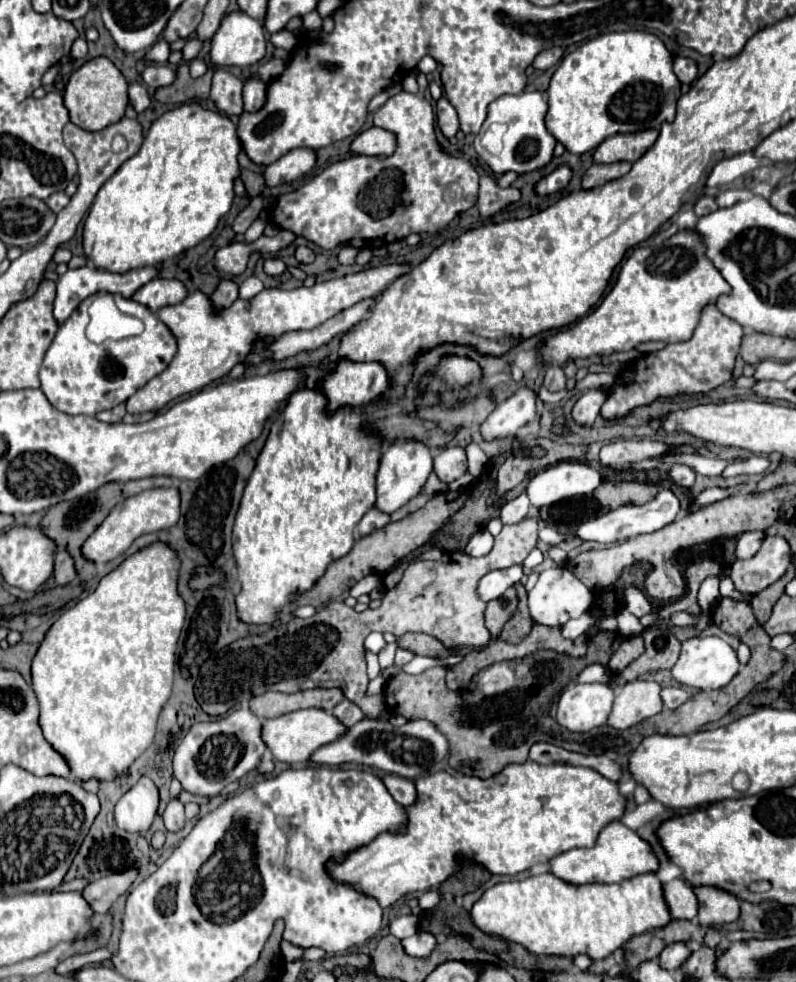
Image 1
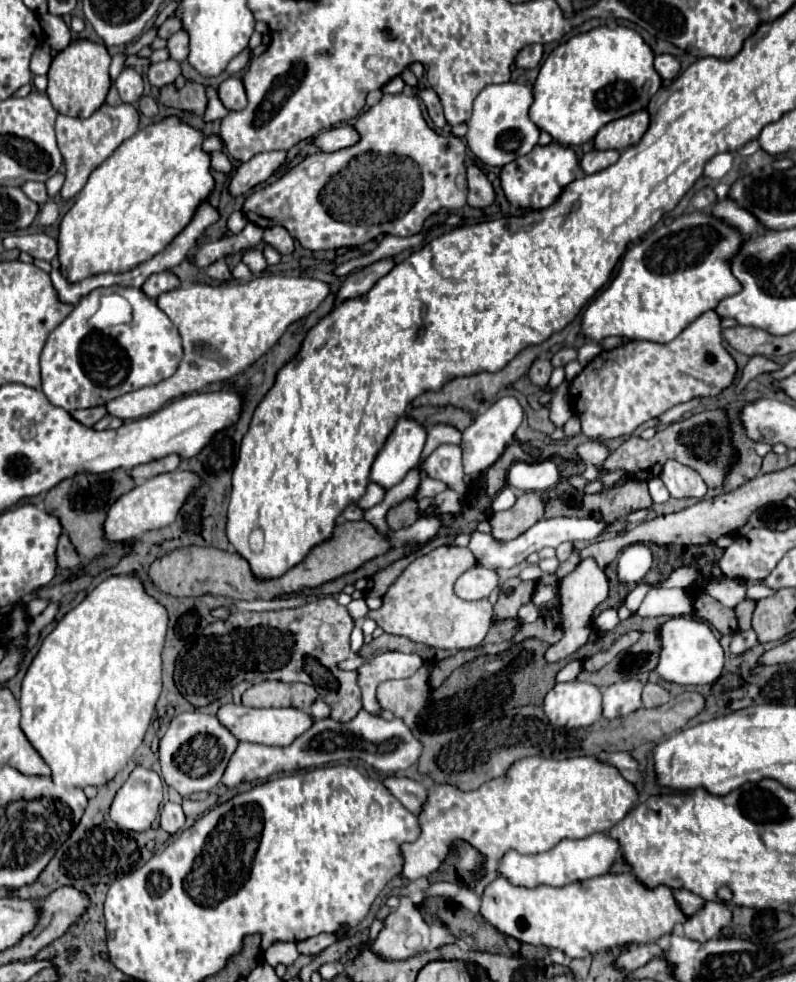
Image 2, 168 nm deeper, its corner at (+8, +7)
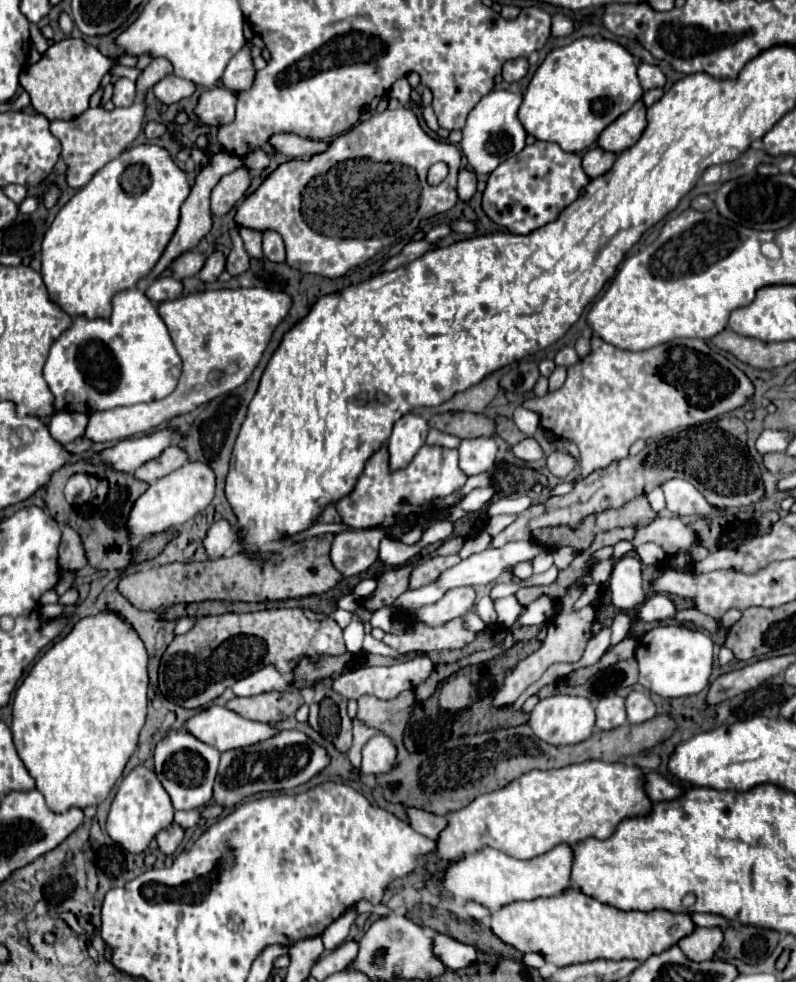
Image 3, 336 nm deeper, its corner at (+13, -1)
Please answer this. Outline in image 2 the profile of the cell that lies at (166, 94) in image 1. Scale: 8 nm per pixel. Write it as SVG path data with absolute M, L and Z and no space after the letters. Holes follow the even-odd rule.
M185 83L185 87L177 91L175 85L165 85L159 93L159 103L179 109L179 111L203 115L207 109L205 87L199 83Z

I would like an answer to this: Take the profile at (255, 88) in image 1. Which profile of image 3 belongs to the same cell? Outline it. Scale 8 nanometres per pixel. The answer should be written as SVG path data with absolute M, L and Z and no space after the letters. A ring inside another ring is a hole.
M214 87L200 95L196 115L198 121L210 127L220 127L234 121L236 93L226 87Z

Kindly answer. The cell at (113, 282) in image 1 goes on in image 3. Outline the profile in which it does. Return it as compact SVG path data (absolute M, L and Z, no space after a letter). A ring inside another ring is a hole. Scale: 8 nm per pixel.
M218 153L218 155L212 155L210 157L210 161L208 161L208 165L200 171L200 175L196 177L196 181L194 181L194 185L192 185L192 191L190 191L190 195L188 195L188 199L184 201L184 205L182 205L182 209L180 209L180 223L178 223L178 229L176 229L176 233L174 233L174 237L172 237L172 241L168 243L168 247L166 247L166 251L162 253L162 257L160 257L160 261L156 263L156 267L150 271L150 275L148 275L148 279L156 279L156 277L160 277L170 265L172 265L172 261L174 259L178 259L182 253L186 253L186 251L192 251L198 243L200 243L200 239L204 237L204 235L208 235L210 233L210 229L212 229L212 211L210 211L210 191L214 189L214 185L220 181L220 177L222 175L226 175L226 173L230 173L230 171L234 171L236 167L240 167L242 165L242 159L238 159L238 157L232 157L230 153Z

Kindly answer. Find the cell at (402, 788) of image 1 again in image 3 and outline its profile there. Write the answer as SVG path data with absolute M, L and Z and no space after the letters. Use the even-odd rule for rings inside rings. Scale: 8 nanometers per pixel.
M406 807L406 815L410 821L410 827L428 839L436 839L440 829L444 829L444 825L446 825L446 817L434 815L434 813L418 809L418 807Z

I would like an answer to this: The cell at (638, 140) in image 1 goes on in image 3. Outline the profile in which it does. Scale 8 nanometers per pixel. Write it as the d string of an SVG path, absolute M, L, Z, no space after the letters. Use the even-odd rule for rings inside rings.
M638 101L628 113L620 115L598 137L598 147L610 153L622 153L632 147L646 129L646 107Z

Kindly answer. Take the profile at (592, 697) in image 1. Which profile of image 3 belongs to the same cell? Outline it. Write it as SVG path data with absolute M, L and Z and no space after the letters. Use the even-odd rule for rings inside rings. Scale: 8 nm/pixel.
M552 695L546 699L540 699L538 705L530 713L528 725L540 737L542 741L548 741L550 745L574 745L584 739L588 739L594 731L594 707L586 697L574 697L574 695Z

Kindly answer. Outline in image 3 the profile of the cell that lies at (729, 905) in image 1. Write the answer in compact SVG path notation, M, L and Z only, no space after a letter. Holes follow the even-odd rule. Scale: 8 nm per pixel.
M696 927L690 935L678 941L678 947L692 961L706 961L714 957L716 949L722 945L722 939L724 933L720 927L712 927L712 929Z

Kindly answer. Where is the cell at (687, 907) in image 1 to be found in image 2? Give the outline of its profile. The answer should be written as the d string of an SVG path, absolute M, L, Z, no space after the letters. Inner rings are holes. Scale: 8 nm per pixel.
M679 889L679 891L673 891L673 895L675 895L675 899L677 899L677 903L679 903L679 907L683 909L683 913L685 915L693 915L693 913L697 913L703 905L705 905L705 901L701 899L701 897L697 897L695 893L689 893L689 891L685 891L685 889Z

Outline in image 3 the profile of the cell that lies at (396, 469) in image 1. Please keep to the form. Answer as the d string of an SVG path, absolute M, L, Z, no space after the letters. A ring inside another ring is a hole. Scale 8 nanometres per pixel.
M406 413L402 419L398 419L388 439L390 471L404 469L414 459L418 449L424 445L426 435L428 435L428 423L420 415Z

